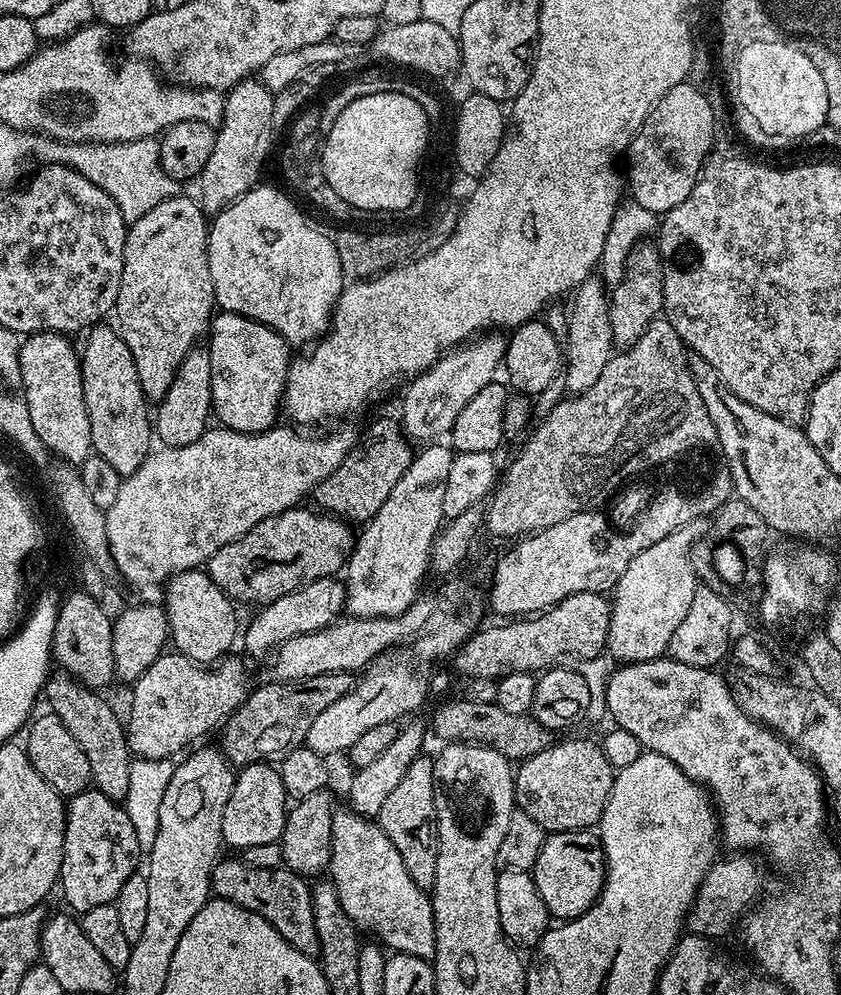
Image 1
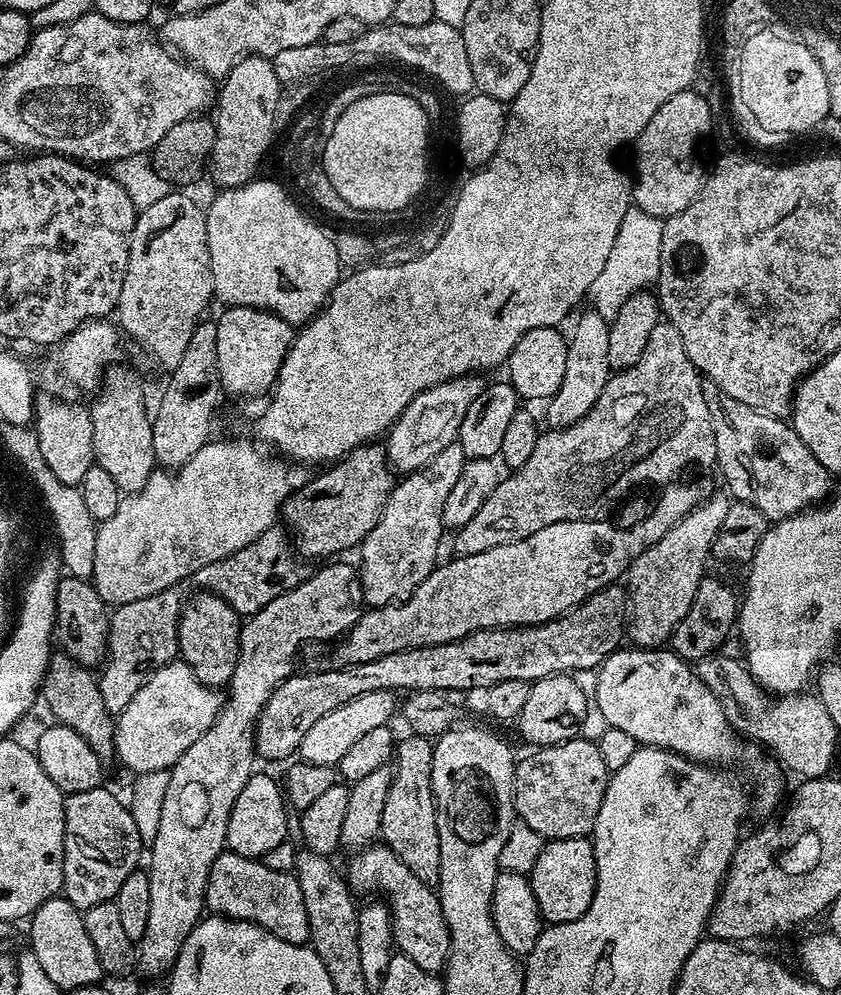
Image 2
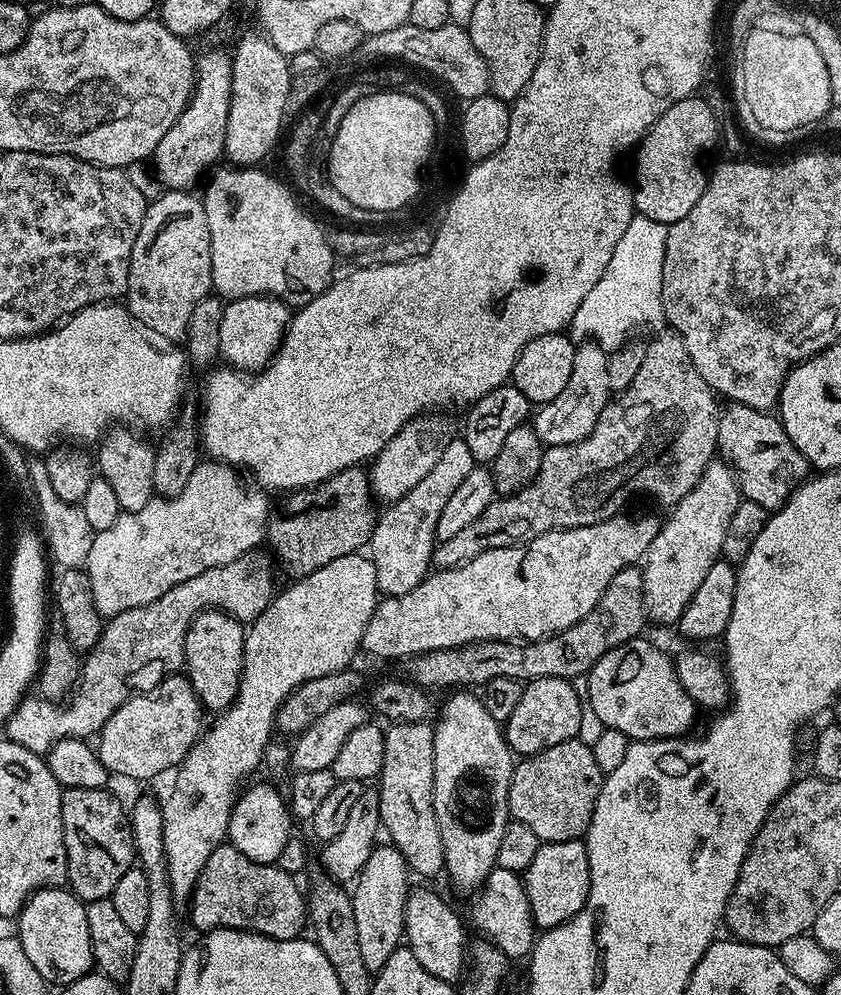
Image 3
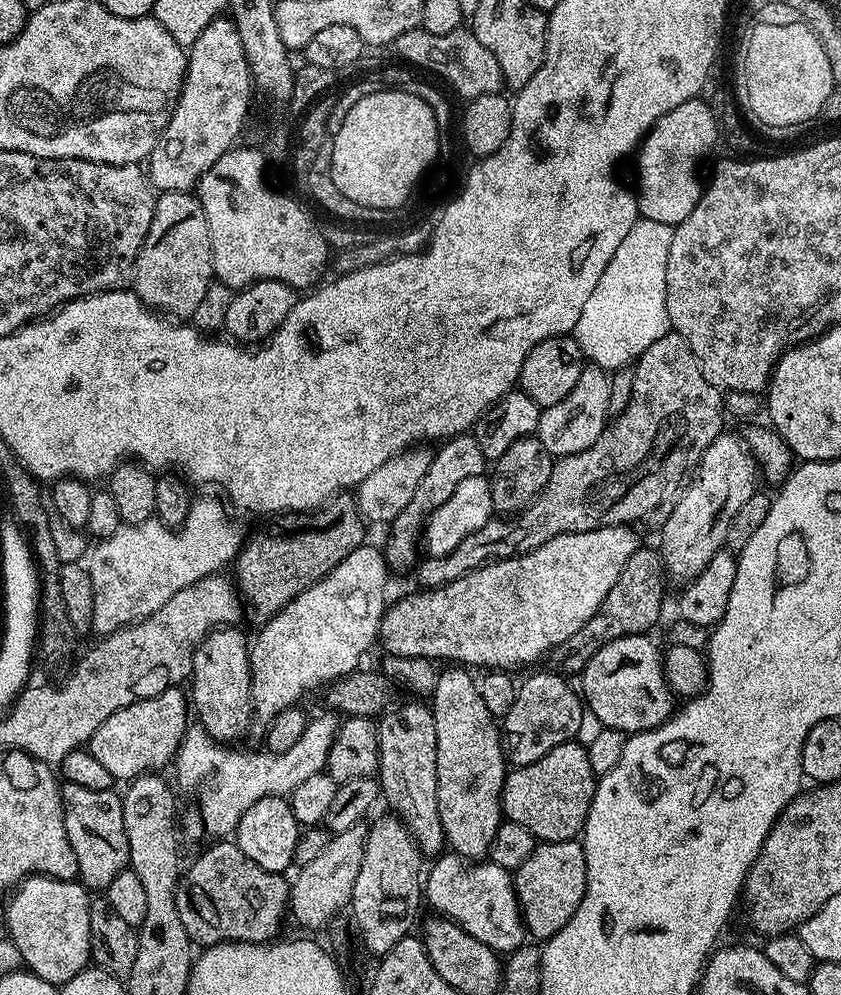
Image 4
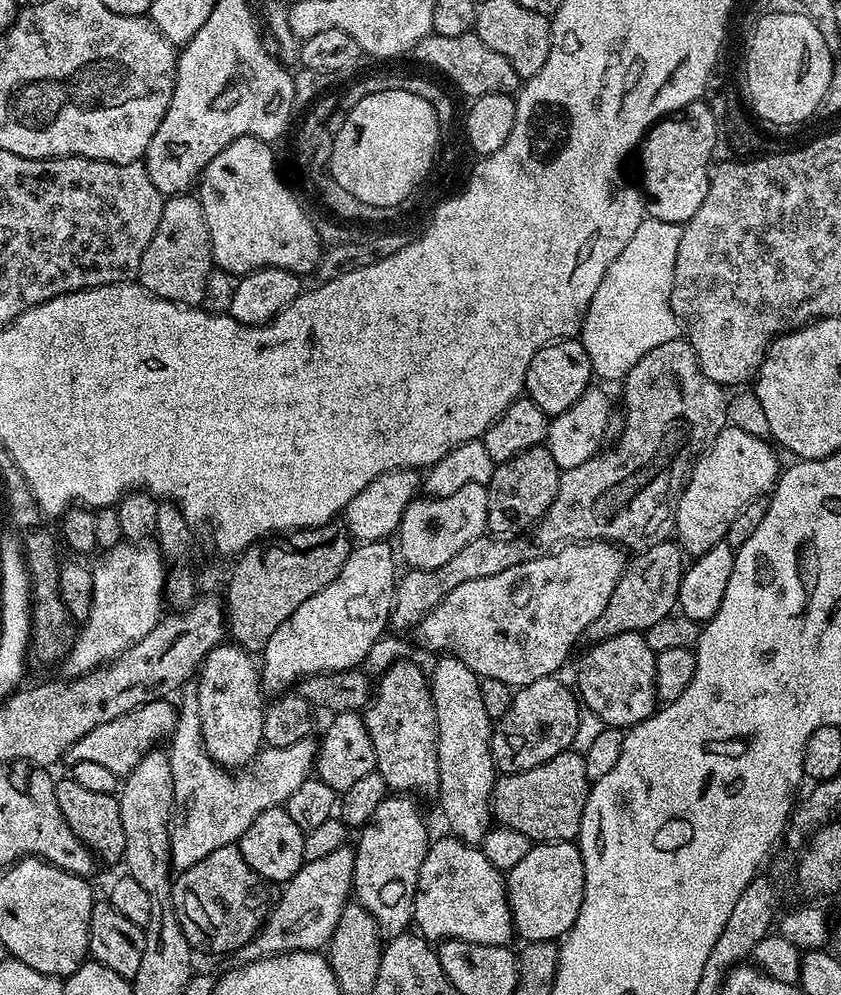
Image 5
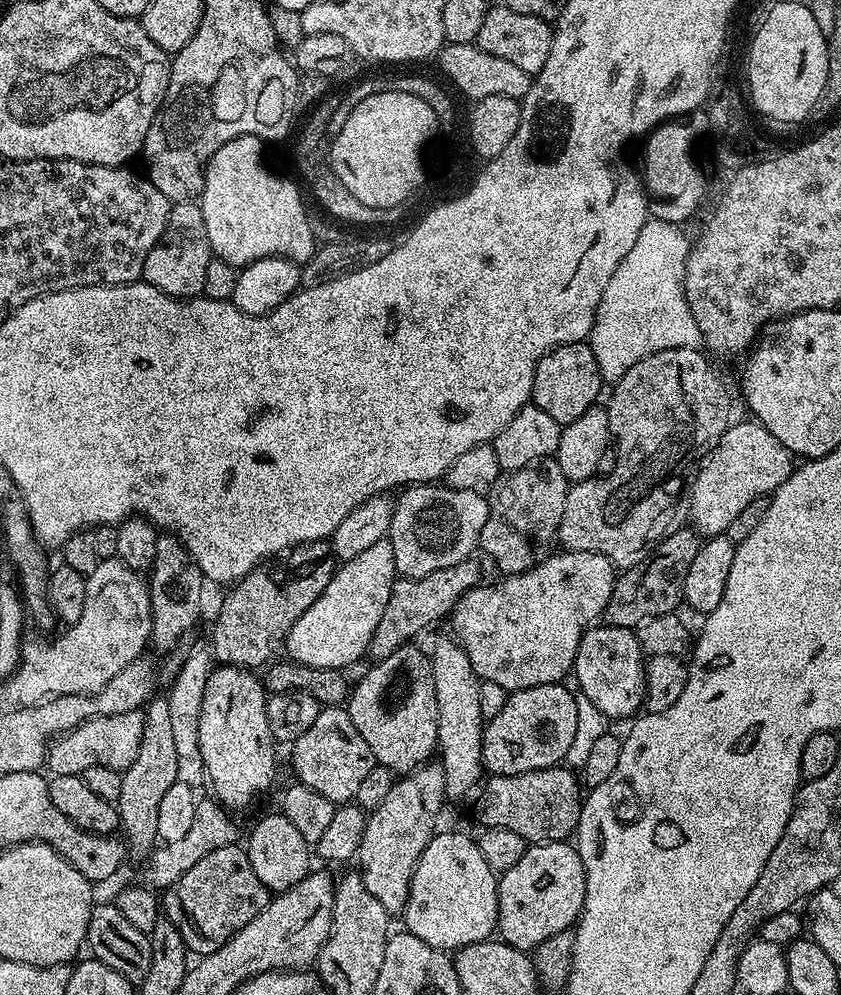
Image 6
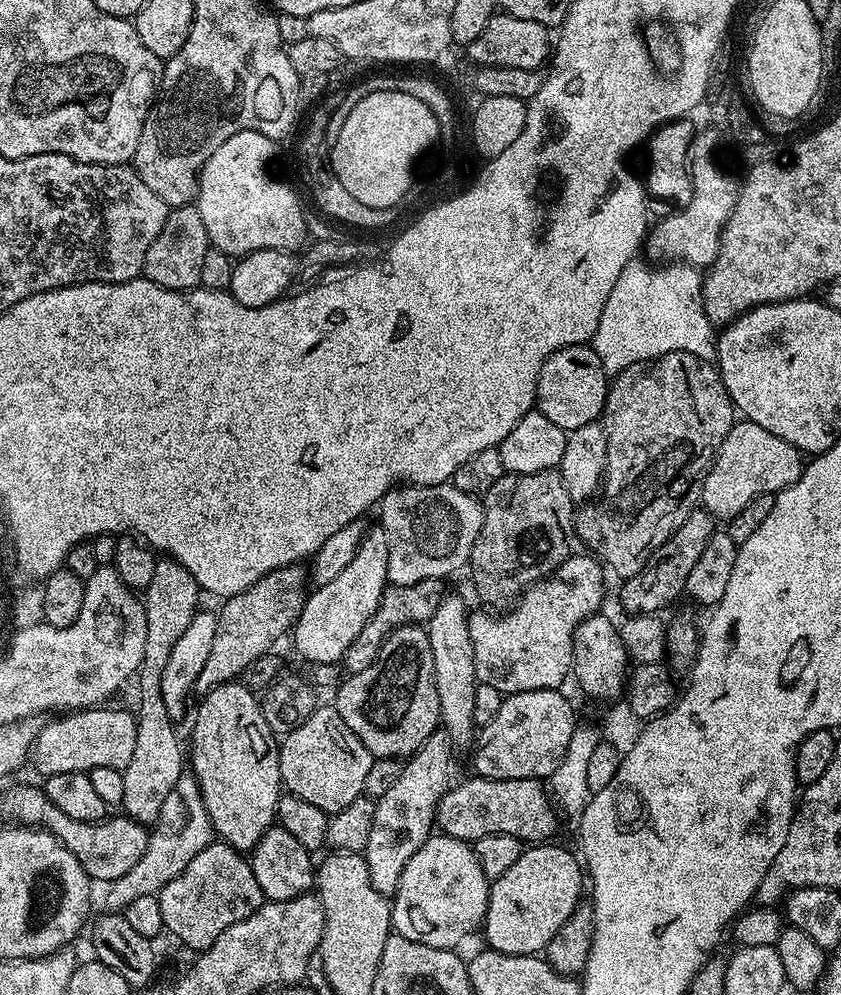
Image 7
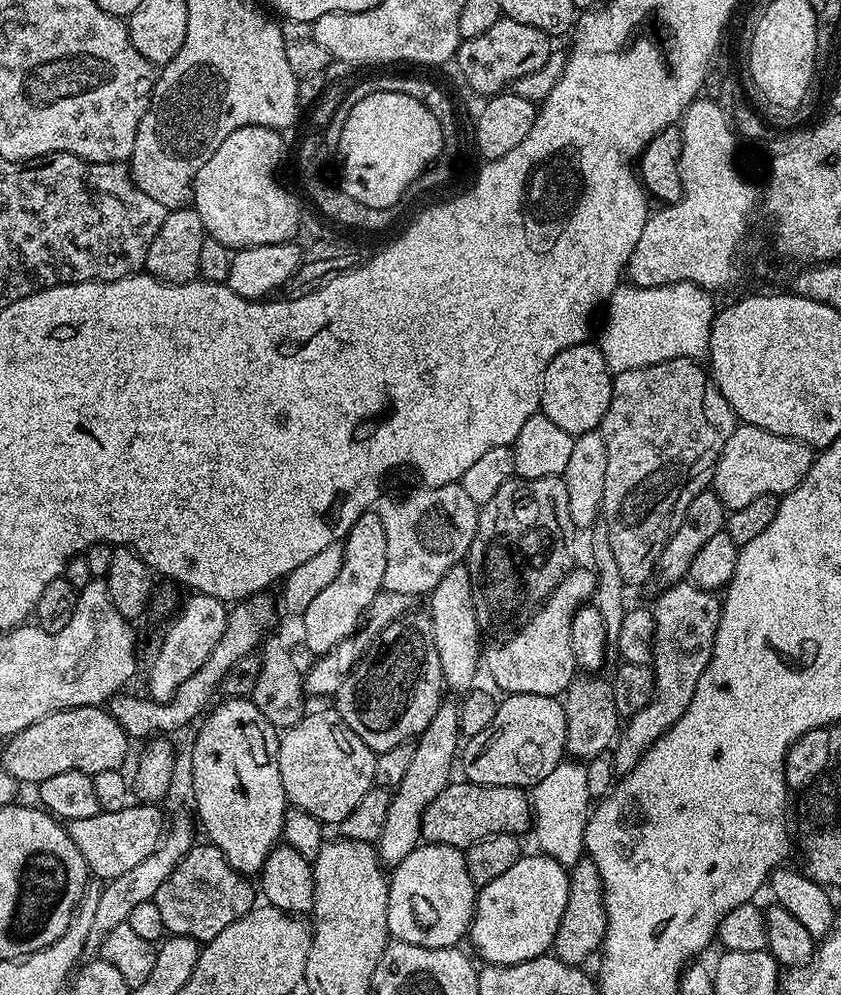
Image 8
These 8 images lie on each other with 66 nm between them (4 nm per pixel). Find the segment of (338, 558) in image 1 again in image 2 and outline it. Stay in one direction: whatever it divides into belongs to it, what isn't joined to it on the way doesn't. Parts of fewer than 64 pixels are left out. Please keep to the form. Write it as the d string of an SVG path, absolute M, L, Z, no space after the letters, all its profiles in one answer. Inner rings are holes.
M273 526L254 538L250 546L242 546L242 550L226 558L210 562L210 566L202 566L194 577L195 587L220 596L236 611L237 616L247 618L304 581L306 569L300 564L292 564L292 556L294 544L289 533L283 527Z

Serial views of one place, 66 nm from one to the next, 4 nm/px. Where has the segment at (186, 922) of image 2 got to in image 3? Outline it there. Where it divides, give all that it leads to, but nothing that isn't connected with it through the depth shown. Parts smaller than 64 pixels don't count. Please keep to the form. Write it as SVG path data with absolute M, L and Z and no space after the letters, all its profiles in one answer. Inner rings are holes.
M351 552L346 554L346 558L338 558L334 562L329 562L326 566L322 566L322 570L314 570L314 574L309 576L299 577L295 582L289 583L285 592L277 591L273 595L271 602L266 606L266 610L257 620L251 621L247 625L244 634L244 661L242 662L242 678L238 686L238 694L236 701L230 705L229 708L224 709L215 717L216 720L212 724L212 729L205 731L200 739L196 741L196 745L188 751L187 758L180 764L180 767L175 769L174 777L176 781L172 784L172 793L169 794L165 800L162 800L162 807L160 813L162 814L162 838L164 839L164 857L168 863L168 881L170 882L170 890L172 891L172 898L177 902L191 901L192 891L196 885L196 880L202 874L202 870L206 866L206 862L210 858L210 854L214 854L214 850L219 844L225 843L228 835L228 819L232 813L232 808L236 804L236 798L241 791L244 779L255 770L256 767L261 767L264 764L264 751L266 746L273 739L274 729L276 728L276 715L281 706L286 702L286 698L298 686L302 686L306 682L310 682L312 678L322 678L326 674L334 674L335 672L345 671L349 667L348 664L356 656L356 651L361 651L364 642L364 631L366 630L366 622L370 622L370 618L374 614L378 603L378 589L376 586L376 571L372 565L371 559L367 555L360 552Z

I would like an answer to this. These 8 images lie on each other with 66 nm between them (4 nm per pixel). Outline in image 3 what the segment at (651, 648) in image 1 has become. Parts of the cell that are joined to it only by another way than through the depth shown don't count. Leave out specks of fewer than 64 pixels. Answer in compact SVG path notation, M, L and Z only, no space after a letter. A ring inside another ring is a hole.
M713 459L706 466L702 478L671 509L663 521L660 532L650 542L648 555L642 564L644 574L644 611L649 621L675 625L682 610L694 598L702 578L706 578L710 566L721 559L722 538L730 527L730 518L738 510L742 497L740 484L731 464L723 459Z

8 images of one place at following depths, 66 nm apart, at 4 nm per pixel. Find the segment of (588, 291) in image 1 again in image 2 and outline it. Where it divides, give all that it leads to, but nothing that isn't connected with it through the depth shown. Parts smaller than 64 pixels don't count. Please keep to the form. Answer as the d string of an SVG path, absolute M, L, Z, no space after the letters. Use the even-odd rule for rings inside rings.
M587 310L580 317L575 317L576 325L572 328L572 336L567 337L566 375L562 377L562 386L558 386L551 400L547 401L549 429L569 428L574 422L581 420L586 413L595 408L602 390L610 375L607 362L610 334L609 321L599 316L595 310Z

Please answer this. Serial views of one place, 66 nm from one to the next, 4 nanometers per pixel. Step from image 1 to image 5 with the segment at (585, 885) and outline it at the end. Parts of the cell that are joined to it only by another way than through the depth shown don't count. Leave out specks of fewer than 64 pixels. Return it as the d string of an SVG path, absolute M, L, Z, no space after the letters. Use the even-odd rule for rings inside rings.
M560 840L557 844L546 844L543 842L533 843L532 849L526 854L526 858L522 858L522 862L518 862L518 866L514 866L506 873L506 883L508 885L508 905L512 911L512 927L517 937L521 936L521 941L531 942L534 940L555 940L568 935L569 930L574 926L574 922L578 918L578 910L584 901L584 863L582 862L582 854L579 847L575 843Z

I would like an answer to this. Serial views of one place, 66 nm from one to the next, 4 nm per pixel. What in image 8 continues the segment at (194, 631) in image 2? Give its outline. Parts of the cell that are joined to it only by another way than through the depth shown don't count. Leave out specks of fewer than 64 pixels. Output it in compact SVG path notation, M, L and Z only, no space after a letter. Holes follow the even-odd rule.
M224 698L221 701L203 717L200 733L192 744L192 796L196 799L194 816L199 827L201 824L208 835L205 836L207 843L222 850L226 862L230 862L235 872L251 877L264 869L266 858L284 831L286 801L282 774L278 774L278 730L265 718L262 710L254 706L251 698Z

